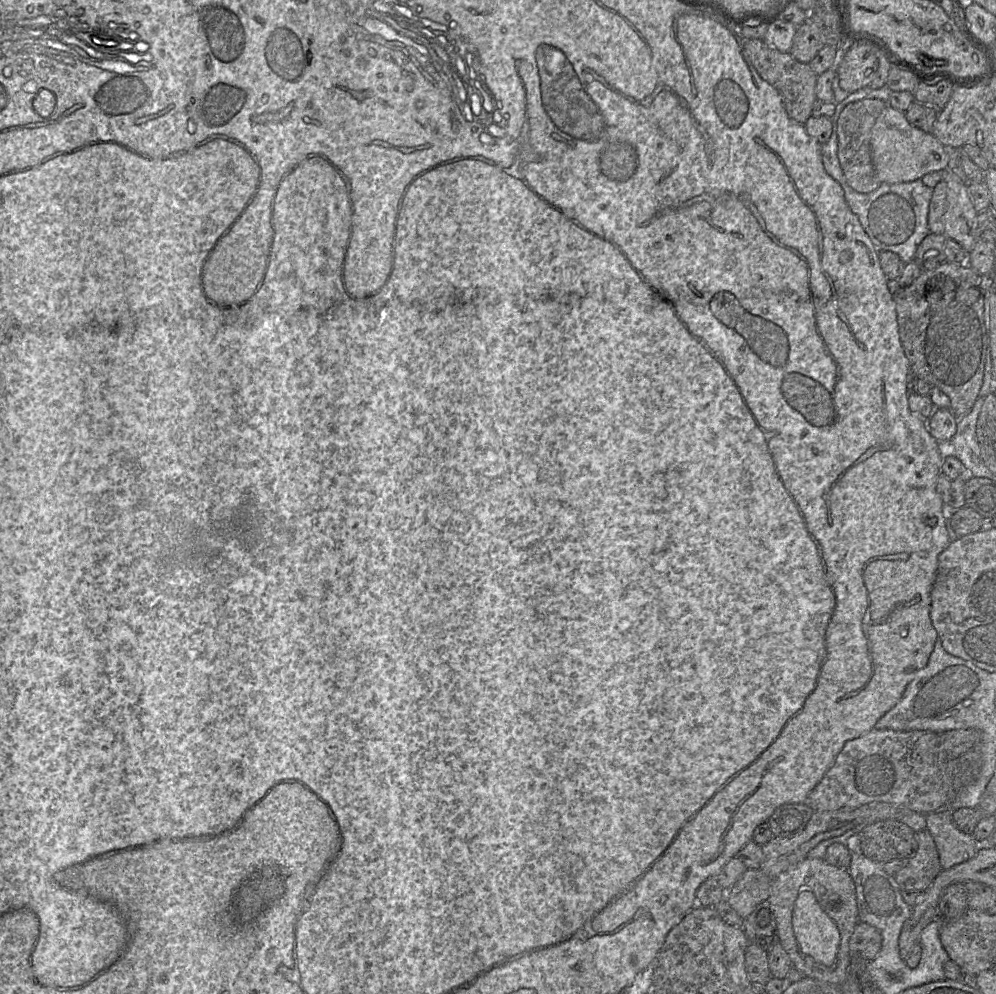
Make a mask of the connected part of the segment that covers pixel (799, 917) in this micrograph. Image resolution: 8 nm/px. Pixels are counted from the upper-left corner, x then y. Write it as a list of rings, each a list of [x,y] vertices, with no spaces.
[[[810,891],[800,892],[795,900],[792,925],[800,949],[816,962],[832,965],[838,954],[840,933],[835,922],[823,911]]]

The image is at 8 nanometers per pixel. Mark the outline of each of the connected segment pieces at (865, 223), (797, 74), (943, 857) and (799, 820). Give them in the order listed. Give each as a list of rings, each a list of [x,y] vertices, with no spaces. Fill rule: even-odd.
[[[870,85],[852,94],[836,104],[829,140],[821,145],[821,157],[826,173],[836,180],[843,189],[845,200],[851,211],[858,217],[863,229],[877,251],[891,251],[906,264],[913,261],[919,244],[930,233],[928,228],[929,204],[933,188],[926,186],[921,179],[903,183],[881,183],[870,193],[859,193],[847,183],[841,169],[838,156],[837,121],[841,111],[851,102],[862,100],[870,93]]]
[[[743,39],[746,53],[759,76],[775,88],[780,94],[788,117],[804,125],[812,116],[813,104],[816,101],[815,87],[818,75],[809,63],[801,63],[789,52],[780,52],[768,46],[762,39]]]
[[[947,808],[926,814],[926,828],[935,842],[942,870],[972,859],[980,845],[955,826]]]
[[[806,803],[783,804],[767,822],[774,837],[791,838],[805,829],[814,812]]]

